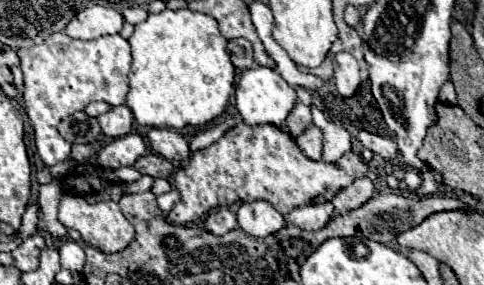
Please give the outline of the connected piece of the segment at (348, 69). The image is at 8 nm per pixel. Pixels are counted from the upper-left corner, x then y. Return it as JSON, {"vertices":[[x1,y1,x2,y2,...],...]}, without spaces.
{"vertices":[[338,52,334,58,334,86,340,96,352,96,360,86,358,62,348,52]]}

